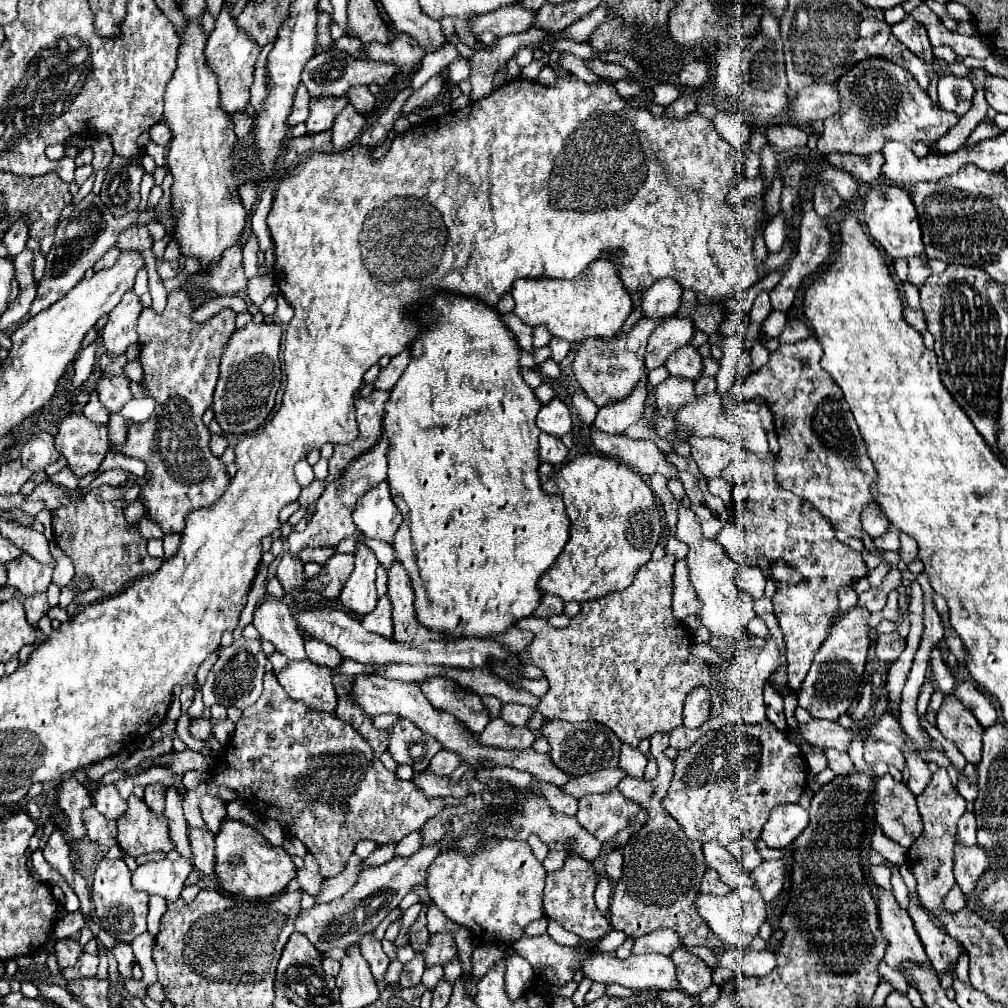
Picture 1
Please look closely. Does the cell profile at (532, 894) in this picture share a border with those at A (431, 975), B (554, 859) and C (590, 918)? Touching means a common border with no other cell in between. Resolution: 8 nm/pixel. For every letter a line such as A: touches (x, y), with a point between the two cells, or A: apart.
A: apart
B: touches (544, 867)
C: touches (542, 895)

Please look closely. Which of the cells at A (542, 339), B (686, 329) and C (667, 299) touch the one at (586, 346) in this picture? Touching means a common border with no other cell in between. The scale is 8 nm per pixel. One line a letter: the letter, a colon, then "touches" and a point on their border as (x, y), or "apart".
A: apart
B: touches (646, 345)
C: touches (654, 317)

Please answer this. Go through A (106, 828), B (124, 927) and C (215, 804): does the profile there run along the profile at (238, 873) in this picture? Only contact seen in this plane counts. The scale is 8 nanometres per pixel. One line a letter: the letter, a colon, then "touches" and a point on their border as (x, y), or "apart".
A: apart
B: apart
C: touches (219, 825)

